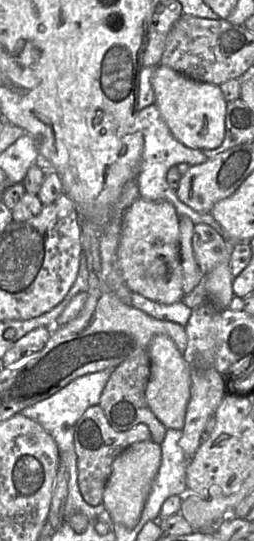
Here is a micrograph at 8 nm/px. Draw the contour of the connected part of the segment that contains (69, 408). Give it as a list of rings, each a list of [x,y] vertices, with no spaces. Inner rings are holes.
[[[113,369],[86,374],[71,381],[64,388],[51,397],[23,409],[20,413],[37,421],[54,439],[59,451],[61,463],[68,471],[68,495],[64,507],[64,522],[72,515],[82,513],[89,519],[100,521],[108,512],[102,504],[98,506],[88,505],[83,499],[78,487],[77,455],[74,447],[74,427],[84,412],[91,406],[99,404],[102,391]]]

